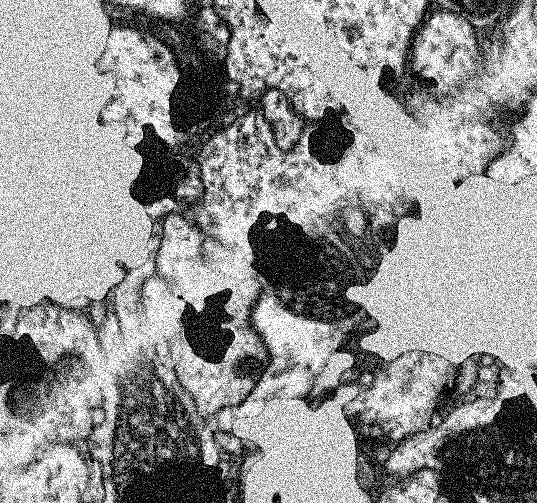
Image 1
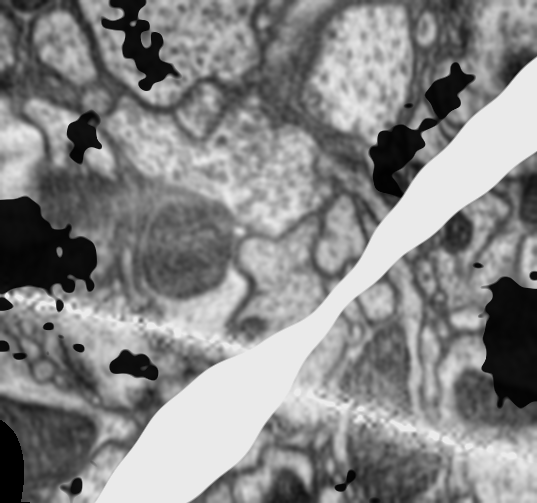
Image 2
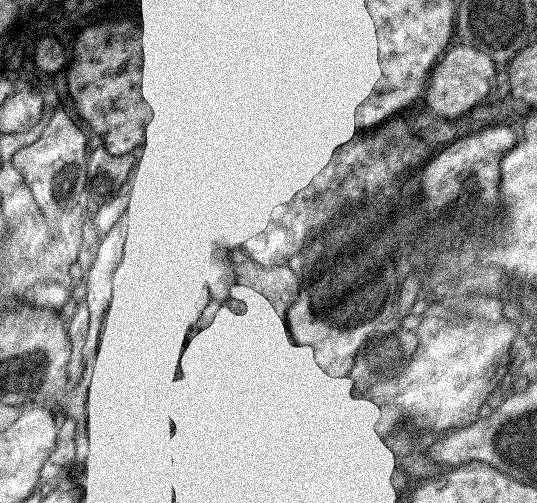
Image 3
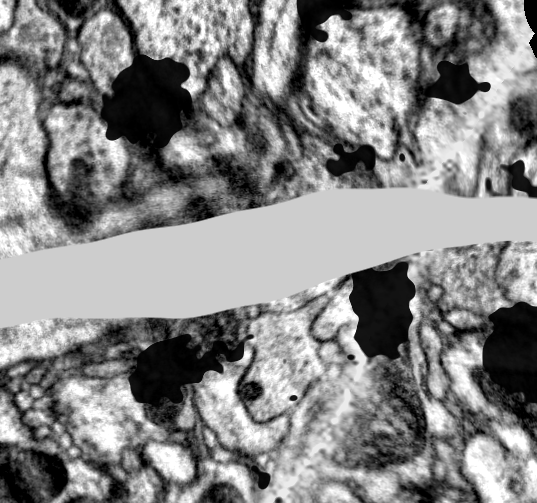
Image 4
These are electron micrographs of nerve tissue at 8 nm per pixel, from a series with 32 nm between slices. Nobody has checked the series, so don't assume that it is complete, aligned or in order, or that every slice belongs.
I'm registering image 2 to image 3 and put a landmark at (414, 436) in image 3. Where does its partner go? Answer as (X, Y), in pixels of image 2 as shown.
(144, 408)

